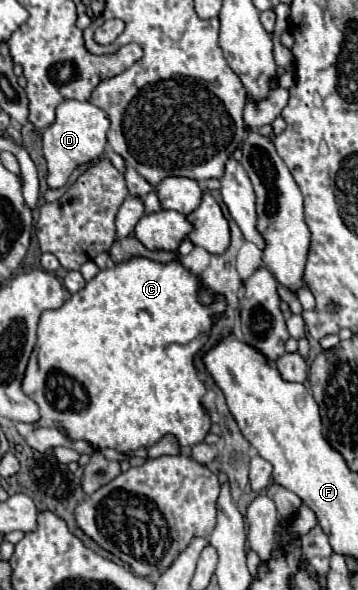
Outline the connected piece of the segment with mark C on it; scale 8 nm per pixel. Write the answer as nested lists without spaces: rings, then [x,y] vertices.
[[[133,257],[125,263],[117,263],[111,269],[103,269],[99,271],[97,277],[93,277],[81,291],[73,293],[59,309],[53,311],[45,311],[39,319],[39,329],[37,329],[37,345],[33,351],[33,357],[29,359],[21,389],[27,397],[31,397],[37,405],[39,405],[39,421],[33,423],[35,427],[53,427],[53,429],[65,429],[65,433],[71,439],[83,439],[87,443],[91,443],[93,449],[117,449],[121,453],[127,451],[137,451],[141,447],[149,449],[155,443],[159,443],[165,435],[173,435],[181,447],[191,447],[195,443],[201,443],[211,427],[209,421],[209,413],[201,407],[201,397],[205,395],[205,385],[197,379],[197,371],[193,365],[193,357],[197,355],[197,351],[205,345],[211,325],[215,321],[215,313],[221,313],[225,309],[225,299],[223,297],[215,297],[211,307],[205,307],[201,303],[197,303],[197,291],[199,291],[199,279],[195,275],[191,275],[187,269],[183,269],[183,265],[179,261],[173,263],[155,263],[149,261],[145,257]]]

